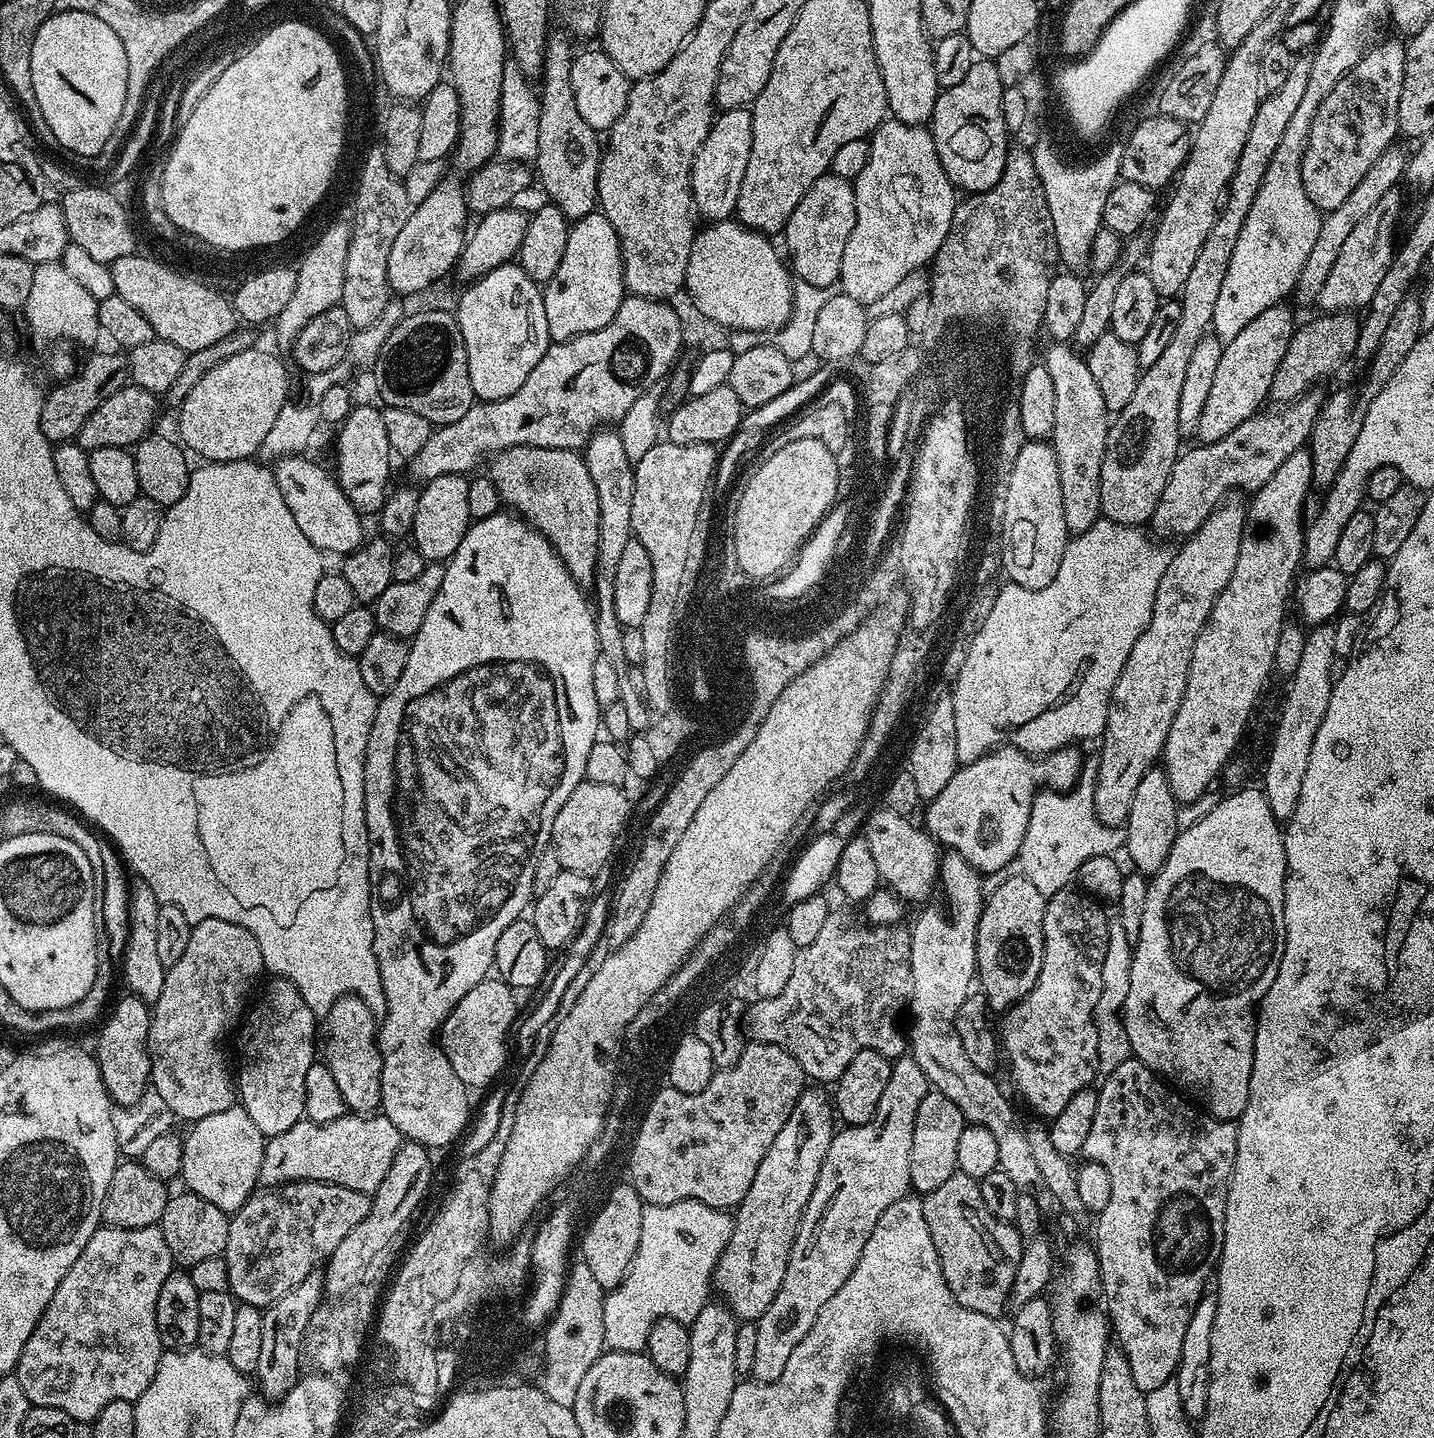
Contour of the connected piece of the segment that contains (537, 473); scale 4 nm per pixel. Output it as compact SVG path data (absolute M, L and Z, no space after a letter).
M514 446L495 453L488 462L486 475L496 487L501 505L514 510L552 543L577 584L591 585L596 575L600 511L598 490L594 490L594 478L590 478L583 455L575 448Z

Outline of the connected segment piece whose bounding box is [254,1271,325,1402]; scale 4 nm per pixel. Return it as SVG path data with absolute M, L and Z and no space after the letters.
M315 1271L306 1278L302 1278L302 1282L298 1282L298 1286L294 1286L294 1290L282 1294L282 1298L278 1298L278 1302L263 1309L262 1347L254 1373L254 1380L256 1379L260 1383L259 1395L263 1399L269 1402L279 1402L300 1379L306 1326L310 1322L314 1310L321 1304L324 1293L323 1275L319 1271Z

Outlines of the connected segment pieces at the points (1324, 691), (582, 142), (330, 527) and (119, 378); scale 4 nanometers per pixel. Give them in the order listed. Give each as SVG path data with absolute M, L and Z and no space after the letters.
M1335 623L1315 625L1306 635L1306 646L1302 646L1302 658L1298 670L1287 681L1288 693L1280 704L1280 717L1272 732L1272 745L1268 748L1268 761L1264 764L1264 797L1270 802L1274 818L1281 822L1292 819L1298 806L1298 794L1302 794L1302 777L1310 762L1310 749L1314 747L1314 734L1326 718L1326 706L1330 706L1330 694L1334 683L1332 663L1338 660L1334 650Z
M553 31L544 48L544 70L539 81L541 84L538 85L540 113L534 172L538 177L538 184L544 187L544 192L548 195L545 197L560 207L565 218L575 222L586 218L586 214L597 211L598 208L596 183L600 173L602 140L583 120L582 114L578 114L578 105L574 103L574 86L570 86L570 66L574 55L571 42L573 43L567 31Z
M307 455L282 456L275 461L276 485L282 490L282 498L286 498L286 506L294 514L294 522L298 522L302 534L310 538L314 547L321 553L340 552L347 554L359 548L366 539L361 513L346 498L346 494L340 489L340 483L335 475L328 472L320 464L307 460Z
M111 351L94 353L85 364L83 361L79 365L78 374L57 383L60 385L45 395L40 429L54 446L75 441L86 418L90 418L90 414L94 414L94 410L98 410L98 406L102 406L110 394L124 387L129 379L127 359L119 351Z

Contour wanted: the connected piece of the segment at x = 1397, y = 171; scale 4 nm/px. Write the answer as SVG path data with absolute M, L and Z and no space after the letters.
M1400 146L1387 148L1382 158L1378 158L1378 162L1370 166L1362 182L1358 182L1358 186L1346 197L1346 202L1342 202L1342 206L1338 206L1321 219L1318 239L1314 242L1314 250L1310 250L1310 258L1306 258L1306 266L1302 266L1302 274L1296 283L1294 300L1300 304L1310 304L1310 306L1316 304L1318 294L1322 294L1322 286L1326 286L1326 278L1330 278L1330 269L1333 268L1334 261L1338 259L1338 253L1342 250L1342 242L1346 242L1350 230L1354 230L1354 226L1362 222L1366 214L1370 214L1370 209L1381 200L1382 194L1386 194L1386 190L1395 188L1401 183L1399 180L1403 178L1404 167L1407 164L1408 156L1400 149Z

